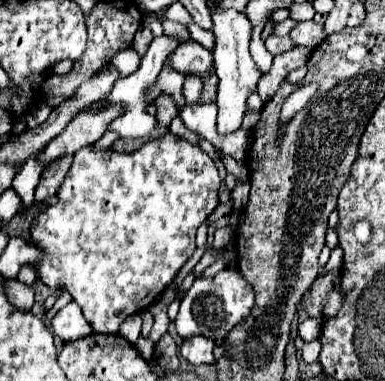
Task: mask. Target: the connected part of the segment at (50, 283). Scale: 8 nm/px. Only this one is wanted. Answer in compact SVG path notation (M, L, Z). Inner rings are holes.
M171 133L161 137L161 139L143 143L133 153L117 153L117 151L111 151L111 149L95 149L95 147L79 149L79 153L75 155L75 159L71 163L71 169L69 169L67 177L63 179L63 183L57 191L59 201L53 207L39 213L37 219L33 219L33 223L31 223L31 243L43 251L41 261L31 263L35 273L37 273L37 279L41 279L41 283L45 283L51 289L65 287L69 291L69 295L73 297L73 301L81 307L83 317L93 327L93 331L105 333L105 335L117 333L117 329L119 329L121 321L125 321L125 317L129 317L131 313L139 313L139 311L147 309L151 303L157 301L157 297L163 293L163 289L175 279L179 269L193 255L193 251L195 251L195 231L215 211L215 207L219 203L219 195L217 195L219 187L221 187L221 177L219 177L215 161L197 143L189 143L189 141L185 141L181 137L175 137Z

